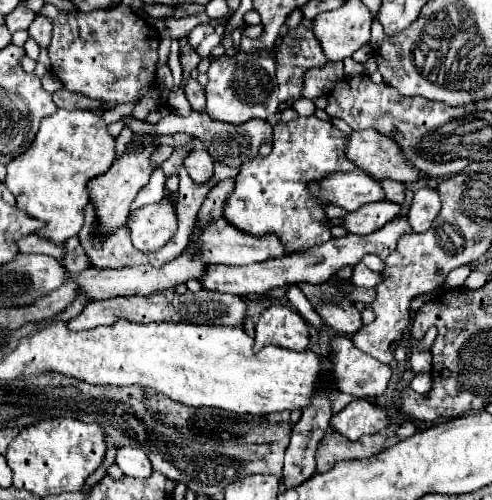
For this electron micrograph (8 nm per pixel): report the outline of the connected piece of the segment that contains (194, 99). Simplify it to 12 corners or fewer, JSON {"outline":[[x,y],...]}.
{"outline":[[188,80],[186,98],[192,110],[204,112],[206,94],[196,80]]}

